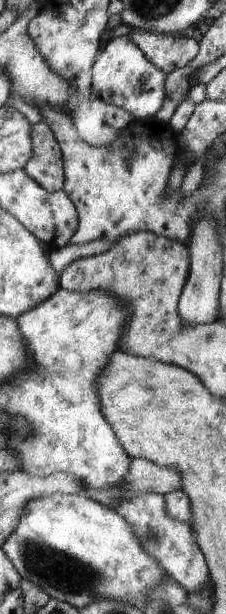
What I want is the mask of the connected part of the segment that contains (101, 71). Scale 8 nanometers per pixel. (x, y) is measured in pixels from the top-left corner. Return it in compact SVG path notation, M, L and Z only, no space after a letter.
M129 37L110 40L98 52L92 68L91 92L106 102L128 110L137 120L155 118L167 100L167 74L158 70Z

